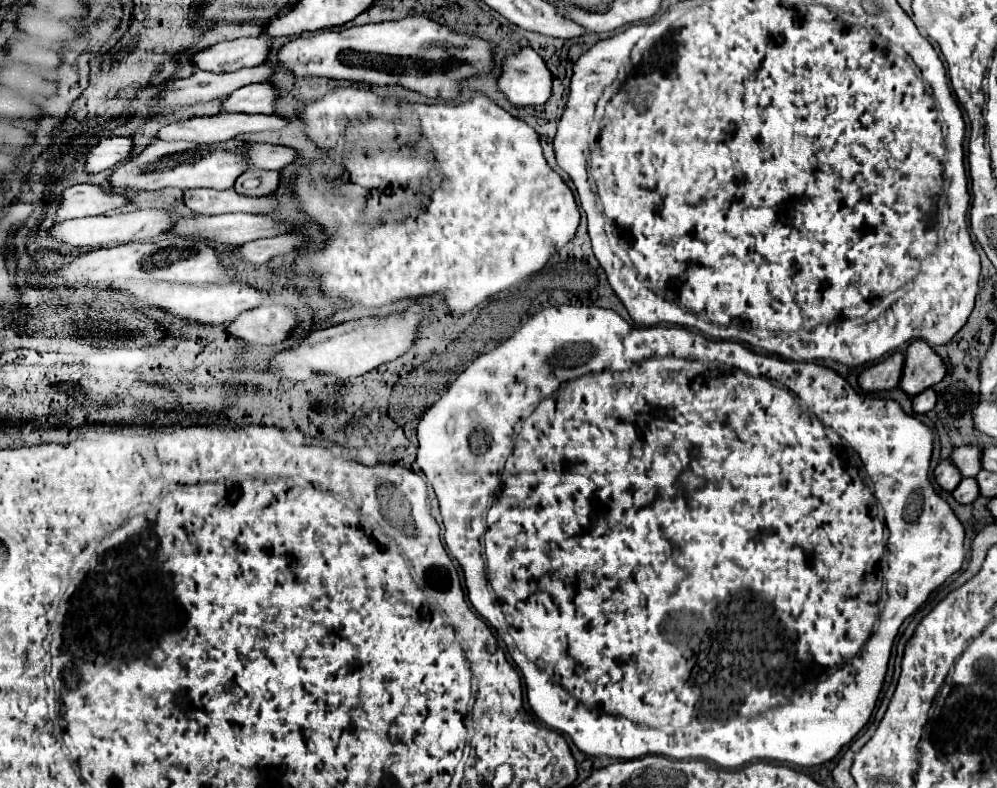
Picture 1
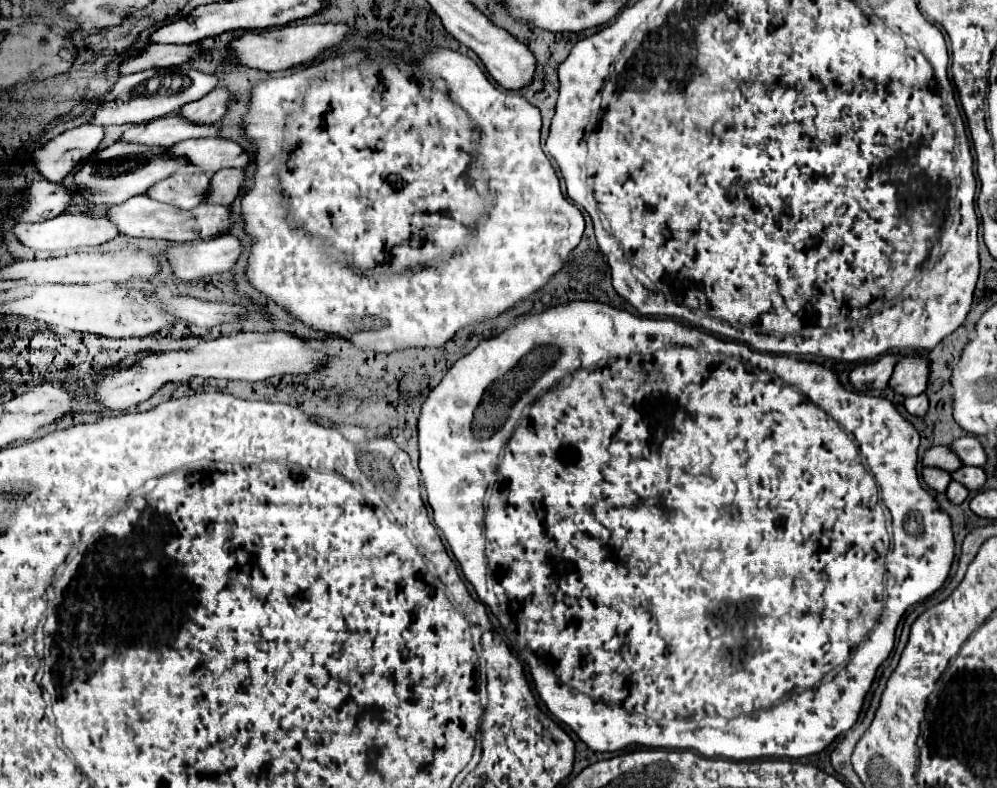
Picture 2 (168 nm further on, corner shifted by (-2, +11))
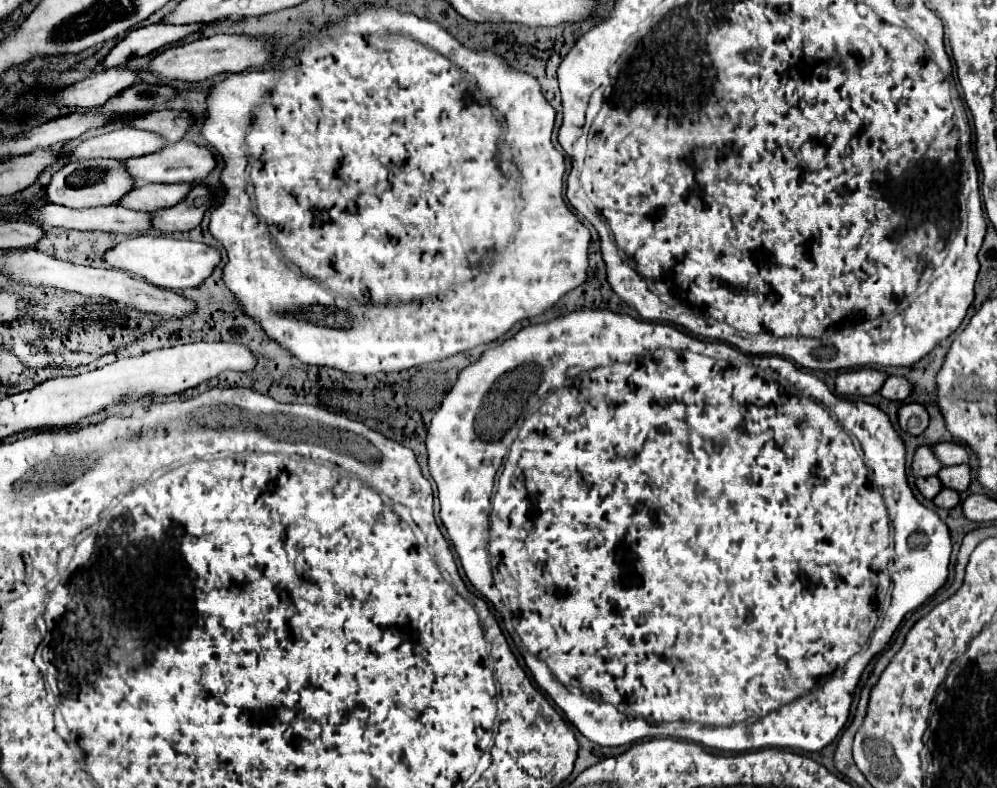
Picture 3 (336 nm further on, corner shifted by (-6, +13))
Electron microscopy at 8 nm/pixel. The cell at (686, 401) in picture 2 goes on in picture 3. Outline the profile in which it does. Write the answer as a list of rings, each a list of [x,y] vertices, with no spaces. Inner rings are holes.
[[[580,309],[580,311],[572,311],[568,315],[560,315],[548,323],[536,323],[536,325],[528,325],[528,327],[520,329],[514,337],[504,339],[502,343],[488,347],[480,355],[478,361],[470,363],[468,367],[464,367],[460,371],[456,385],[446,393],[440,409],[432,417],[432,423],[428,427],[428,435],[426,435],[426,449],[428,449],[428,469],[430,469],[432,479],[436,481],[438,499],[442,505],[440,519],[442,519],[442,523],[450,535],[450,541],[452,541],[456,553],[460,555],[466,577],[484,595],[484,598],[494,605],[496,611],[500,609],[506,631],[512,635],[514,643],[518,645],[518,651],[522,653],[528,669],[532,671],[532,675],[534,675],[536,683],[542,687],[542,691],[546,691],[552,697],[552,701],[564,711],[568,721],[574,727],[578,727],[578,731],[584,737],[588,737],[590,741],[594,741],[596,745],[602,745],[602,747],[630,745],[630,743],[636,743],[640,739],[654,739],[654,737],[674,737],[674,739],[700,743],[702,747],[708,747],[708,749],[736,751],[736,753],[738,751],[758,751],[764,747],[820,751],[822,747],[832,743],[836,739],[836,735],[842,731],[842,727],[846,725],[846,721],[850,717],[852,697],[854,697],[854,691],[856,691],[858,681],[862,677],[862,671],[868,667],[868,663],[876,655],[880,655],[884,651],[884,647],[892,639],[894,631],[898,629],[902,617],[906,613],[914,611],[916,607],[920,607],[948,579],[948,565],[950,565],[950,553],[952,553],[950,531],[942,523],[942,519],[936,515],[936,511],[922,505],[916,499],[916,495],[912,493],[908,479],[906,479],[906,445],[904,445],[904,439],[898,435],[890,417],[882,409],[878,409],[866,401],[854,401],[854,399],[846,399],[846,397],[832,393],[824,385],[824,381],[820,381],[812,373],[804,373],[788,359],[744,355],[726,343],[700,341],[696,337],[690,337],[684,331],[678,331],[672,325],[666,325],[666,323],[640,321],[640,319],[634,319],[630,315],[612,313],[608,309]],[[532,395],[534,395],[534,399],[532,399]],[[514,431],[516,431],[516,437],[514,437]],[[498,469],[502,469],[502,471],[500,471],[498,487],[496,487],[496,493],[492,499],[492,487],[494,487],[494,477],[496,477]],[[884,501],[886,501],[885,505]],[[889,511],[892,525],[894,525],[894,535],[892,535]],[[894,547],[896,547],[896,557],[892,559],[892,569],[888,569],[890,558],[895,553]],[[888,571],[890,571],[890,579],[892,579],[891,585],[888,581]],[[888,587],[890,588],[888,589]],[[498,595],[500,595],[500,605],[498,605]],[[882,599],[884,599],[883,602]],[[887,610],[888,613],[885,613]],[[875,629],[876,633],[873,633]],[[850,657],[852,657],[852,661],[848,663]],[[748,679],[752,679],[752,681],[748,681]],[[748,731],[752,733],[752,739],[746,739]]]

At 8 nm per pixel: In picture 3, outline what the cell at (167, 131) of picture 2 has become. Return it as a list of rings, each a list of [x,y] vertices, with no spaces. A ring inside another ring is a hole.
[[[122,127],[88,141],[82,141],[80,147],[70,155],[70,161],[82,157],[116,157],[116,159],[130,159],[142,157],[164,147],[164,137],[156,137],[156,133],[146,133],[144,129],[136,127]]]

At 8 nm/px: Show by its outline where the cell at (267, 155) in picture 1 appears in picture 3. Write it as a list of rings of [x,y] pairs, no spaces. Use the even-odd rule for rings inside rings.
[[[178,141],[174,145],[166,145],[164,149],[144,155],[144,157],[136,157],[136,159],[128,159],[126,161],[130,175],[136,181],[150,181],[150,183],[178,183],[178,181],[202,181],[206,179],[218,165],[216,155],[206,147],[206,145],[198,145],[192,141]]]

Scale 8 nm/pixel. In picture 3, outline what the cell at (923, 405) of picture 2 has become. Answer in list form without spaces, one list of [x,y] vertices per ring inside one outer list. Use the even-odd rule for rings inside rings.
[[[904,403],[898,411],[898,421],[900,427],[912,435],[920,435],[924,433],[924,429],[928,427],[928,411],[924,405],[920,403]]]

